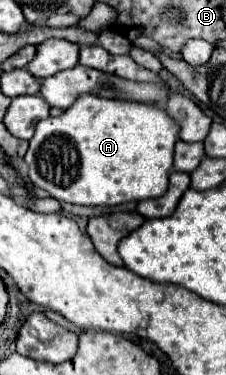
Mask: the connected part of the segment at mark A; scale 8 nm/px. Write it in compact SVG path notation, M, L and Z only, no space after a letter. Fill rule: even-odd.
M83 95L71 109L59 117L49 117L35 125L35 135L29 141L25 163L29 181L47 191L59 203L73 205L119 205L123 201L141 201L159 197L167 191L169 173L173 167L173 147L179 139L179 129L155 105L135 105L133 101L101 99Z

